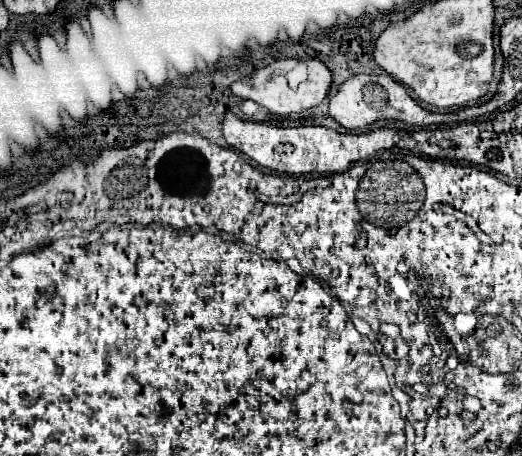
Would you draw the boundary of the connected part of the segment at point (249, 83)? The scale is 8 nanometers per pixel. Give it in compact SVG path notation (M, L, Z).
M284 59L284 61L274 61L272 65L268 67L262 67L258 69L254 75L250 77L244 77L240 81L234 81L232 83L232 93L238 95L240 99L252 99L256 101L258 105L266 107L270 113L276 113L276 115L290 115L290 113L300 113L300 111L306 111L310 107L316 107L326 95L328 95L328 89L330 89L330 83L332 83L332 77L330 77L330 69L318 61L318 59L308 59L304 63L306 67L306 77L298 83L298 87L290 87L288 83L288 71L296 65L298 61L292 61L292 59Z

